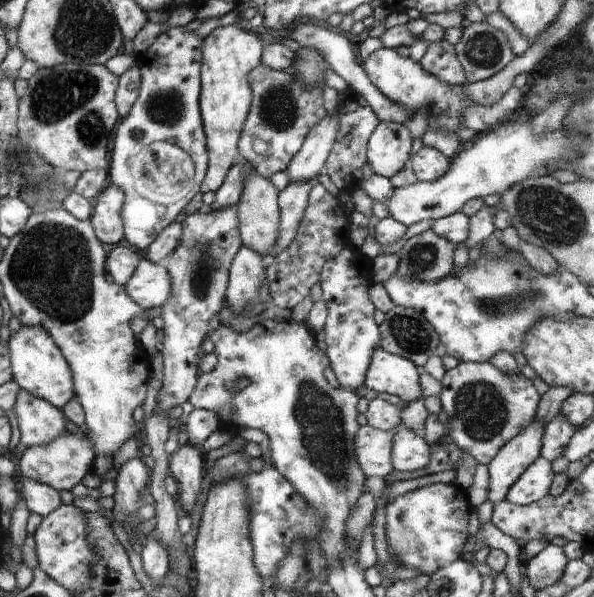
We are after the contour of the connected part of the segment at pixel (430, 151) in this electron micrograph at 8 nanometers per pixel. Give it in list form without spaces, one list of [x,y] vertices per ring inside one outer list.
[[[423,147],[416,153],[410,155],[412,171],[417,181],[430,182],[442,177],[450,165],[450,160],[440,151],[432,147]]]

